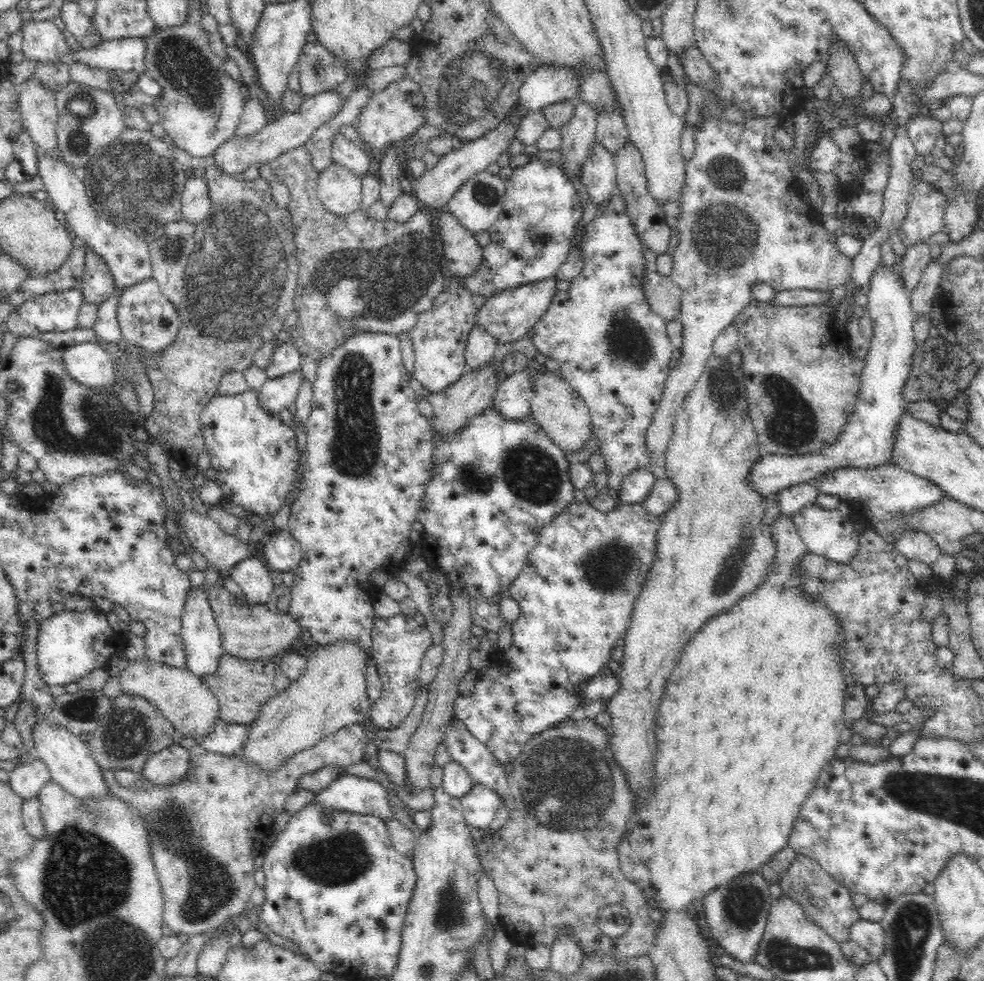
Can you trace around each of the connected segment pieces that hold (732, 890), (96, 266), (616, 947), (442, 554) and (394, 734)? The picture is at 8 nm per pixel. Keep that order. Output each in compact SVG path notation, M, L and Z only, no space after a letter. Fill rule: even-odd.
M746 871L728 882L728 886L714 888L704 896L704 918L706 924L710 926L710 932L715 939L718 950L727 953L742 963L756 960L756 952L759 946L764 926L766 926L766 916L770 912L773 901L770 895L771 883L763 874L756 871Z
M84 246L84 272L79 288L85 303L102 304L116 288L110 268L102 256Z
M576 716L561 721L556 726L548 728L545 732L536 734L531 740L523 746L522 752L511 762L504 765L508 783L508 794L503 796L503 803L508 806L508 818L503 827L496 832L486 832L485 838L478 838L477 854L481 861L481 866L488 874L488 878L492 879L498 891L500 903L500 922L503 929L508 934L512 945L526 947L548 946L552 948L552 944L556 942L556 938L560 933L570 931L575 937L584 958L596 958L596 956L612 956L615 962L624 964L630 962L632 958L642 958L648 953L650 944L654 941L656 935L656 923L648 915L650 910L649 903L640 891L640 888L632 883L631 880L624 876L620 866L620 859L617 848L619 842L627 835L627 820L633 814L632 795L630 795L630 787L628 781L624 777L622 767L616 763L610 747L608 747L609 732L607 729L600 727L594 723L594 720L585 717ZM608 904L622 904L627 908L630 917L631 927L623 936L618 938L610 938L600 931L598 927L598 910L608 906Z
M492 406L478 416L471 418L467 425L464 425L455 435L450 435L447 439L434 441L432 452L432 471L429 484L426 486L425 496L420 502L418 521L422 524L423 538L420 542L423 554L428 560L429 568L443 571L446 575L446 582L450 590L454 589L457 594L465 596L469 601L478 598L488 600L498 600L508 591L512 581L522 572L528 553L537 545L538 534L546 524L555 520L555 516L564 512L564 509L573 504L573 493L575 487L571 484L569 476L569 462L566 452L544 432L544 429L532 418L532 414L522 420L506 420L500 413L494 411Z
M429 684L420 688L417 692L412 712L406 717L398 728L390 730L377 729L375 735L378 749L385 749L404 754L408 748L411 736L415 728L420 724L421 716L424 714L429 693Z

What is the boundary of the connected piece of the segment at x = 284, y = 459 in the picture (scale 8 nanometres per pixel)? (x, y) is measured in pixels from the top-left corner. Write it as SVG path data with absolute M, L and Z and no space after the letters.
M250 389L238 395L216 394L200 413L205 451L212 459L212 467L218 471L217 484L227 501L243 506L254 515L275 515L283 508L289 492L295 484L295 470L299 464L296 434L292 426L282 423L280 417L270 415L260 407L258 393Z

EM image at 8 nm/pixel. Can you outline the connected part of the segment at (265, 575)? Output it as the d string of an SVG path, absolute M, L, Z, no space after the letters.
M258 551L230 568L232 580L240 586L244 597L251 604L265 606L275 584L270 578L270 568L258 558Z

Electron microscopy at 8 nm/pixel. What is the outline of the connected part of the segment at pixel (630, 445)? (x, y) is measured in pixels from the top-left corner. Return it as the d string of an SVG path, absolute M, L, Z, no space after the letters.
M619 190L610 196L610 200L604 200L604 204L598 206L594 220L586 226L581 247L581 259L583 260L584 265L583 270L571 280L571 285L566 292L558 291L553 296L550 308L545 312L543 318L535 324L535 327L532 328L529 335L534 341L537 352L542 352L546 357L550 356L550 358L554 358L558 364L561 377L584 399L584 402L588 407L590 423L592 423L592 436L590 436L588 442L593 442L596 450L599 450L599 454L603 455L604 461L606 461L606 469L610 471L607 492L615 493L622 488L622 482L624 478L630 475L630 472L633 472L638 468L650 468L654 464L651 456L644 451L646 450L646 447L644 447L644 442L646 442L646 428L650 426L652 416L654 416L654 412L656 412L656 408L658 408L660 404L665 382L671 371L668 362L670 362L670 358L672 358L672 350L674 350L674 347L671 345L665 320L660 317L660 315L652 312L652 309L645 298L643 276L644 273L648 271L649 267L642 254L644 250L643 244L640 242L639 236L636 234L635 225L632 222L631 216L628 214L624 197Z

